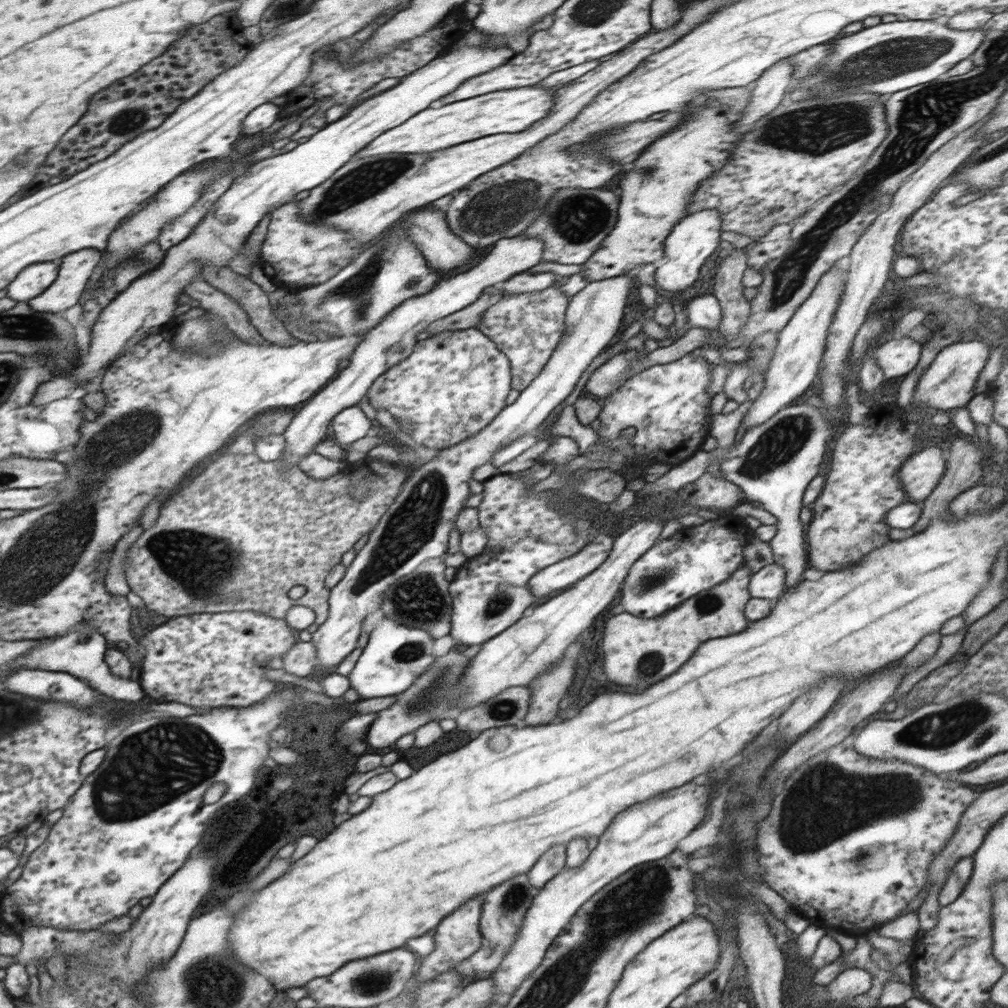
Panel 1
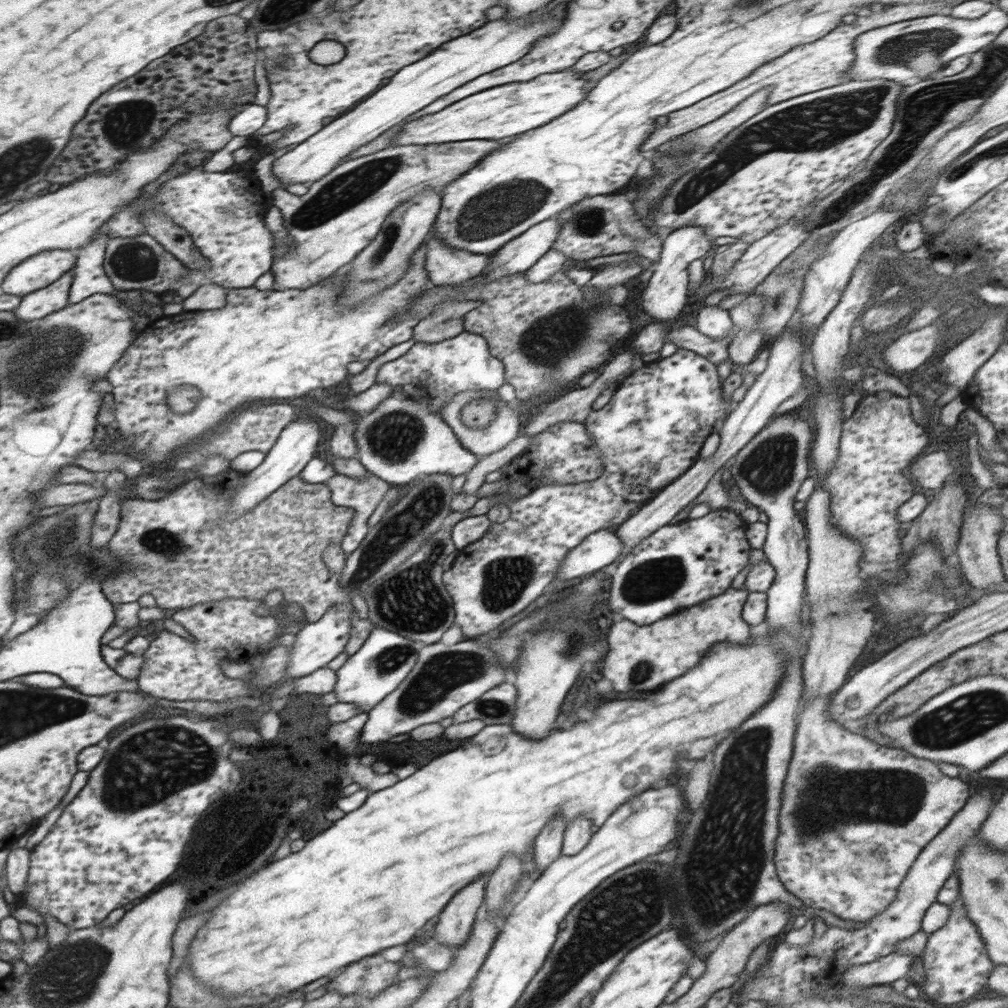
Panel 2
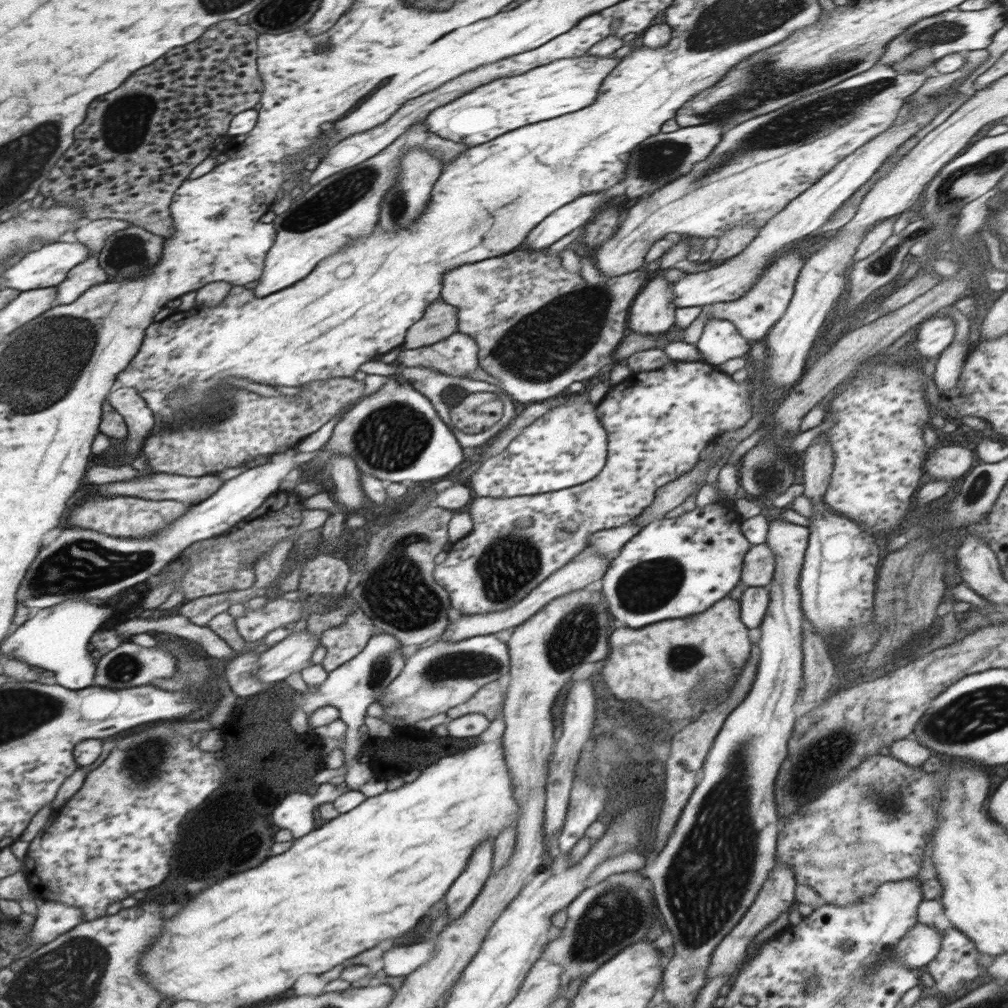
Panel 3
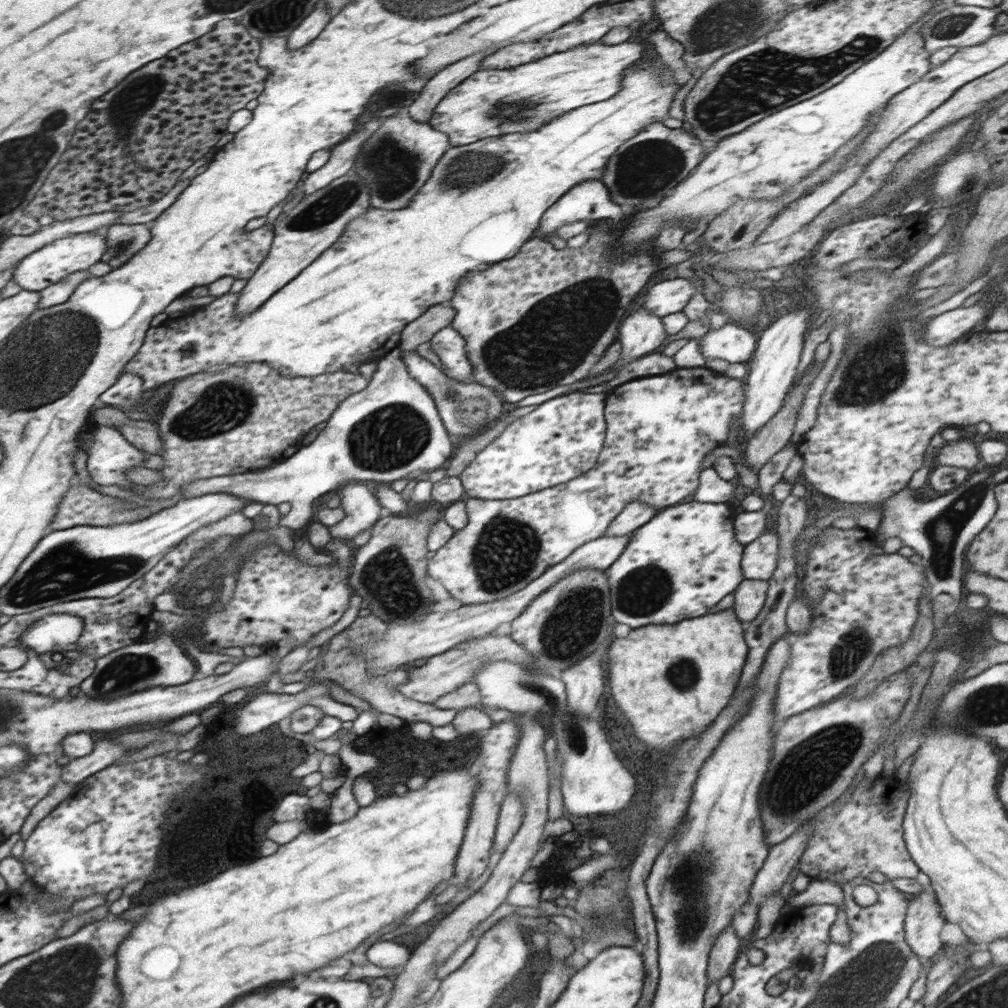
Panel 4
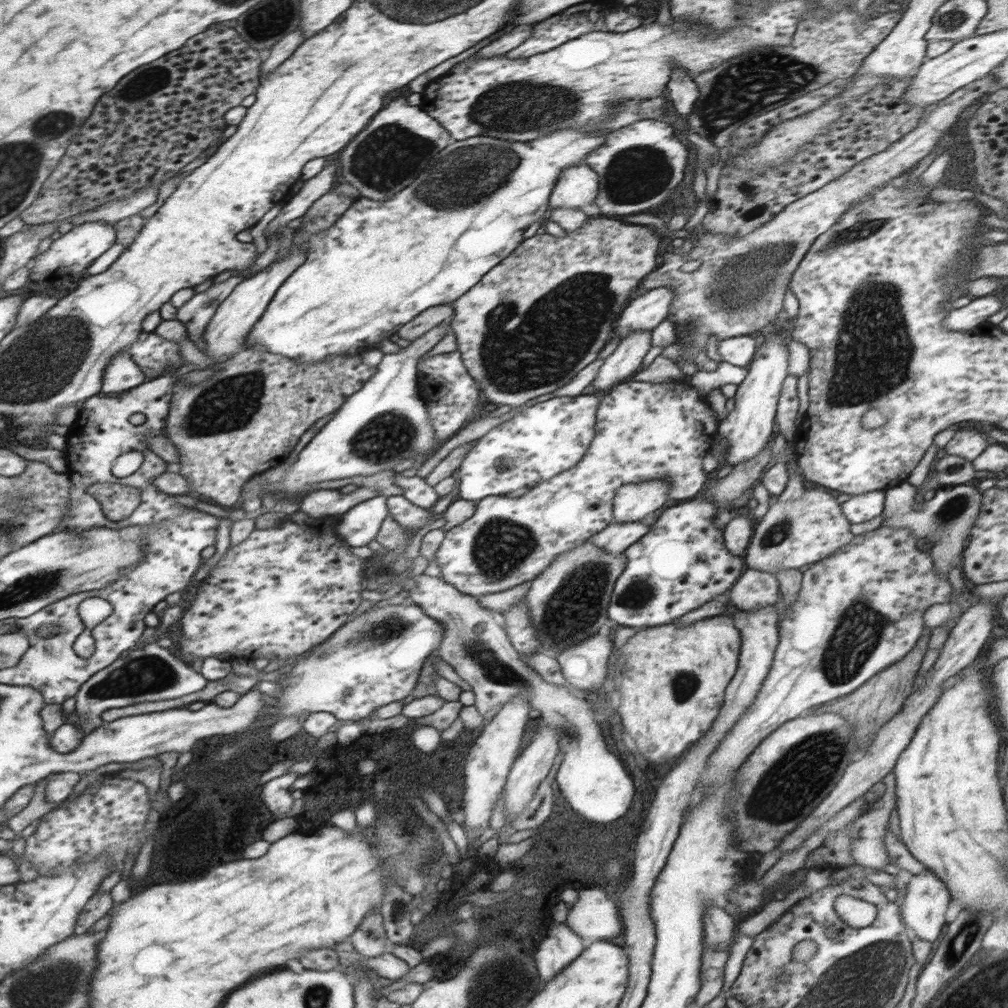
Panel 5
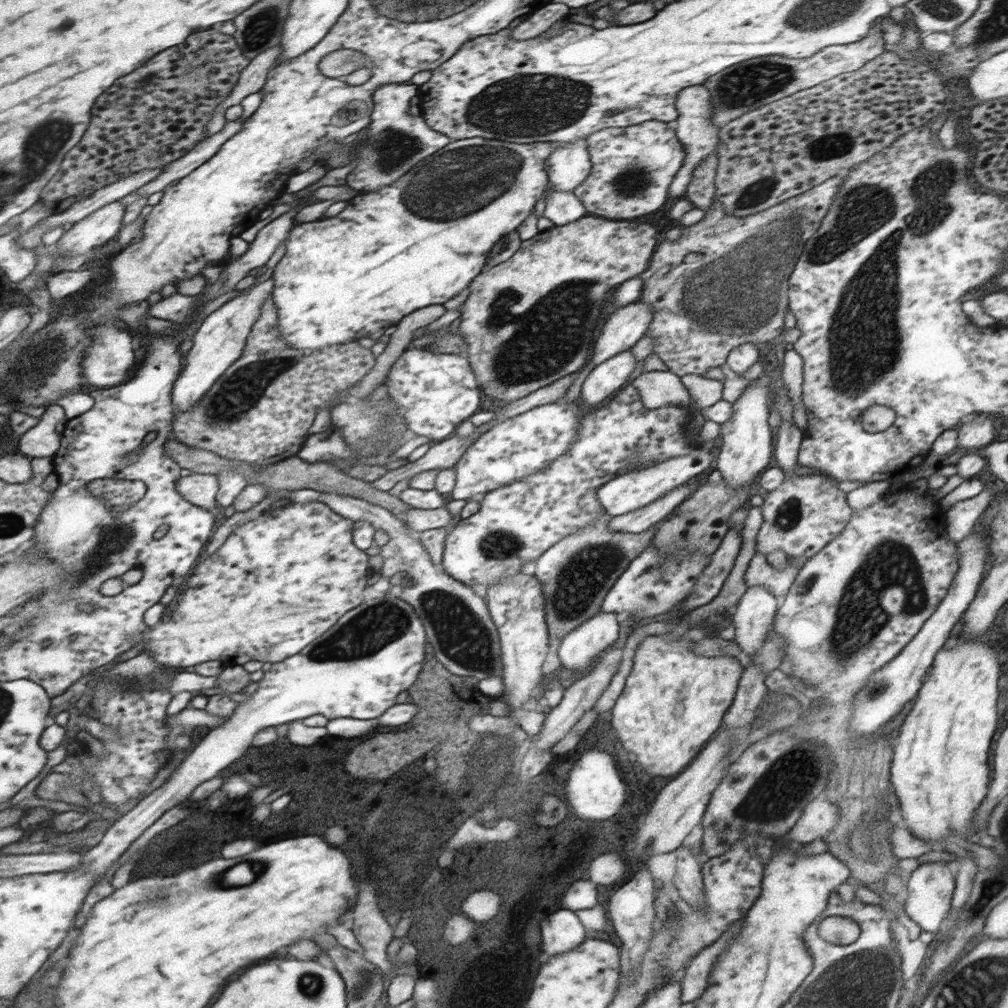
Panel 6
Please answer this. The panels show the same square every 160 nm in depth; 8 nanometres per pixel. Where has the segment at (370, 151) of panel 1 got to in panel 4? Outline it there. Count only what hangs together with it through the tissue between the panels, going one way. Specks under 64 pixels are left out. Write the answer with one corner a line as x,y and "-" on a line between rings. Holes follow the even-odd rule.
622,42
616,46
592,44
558,52
510,70
479,69
472,78
462,80
448,91
432,111
429,123
448,135
452,147
510,132
533,131
581,106
612,98
612,94
620,92
622,72
636,64
632,60
640,60
644,52
646,46
642,42

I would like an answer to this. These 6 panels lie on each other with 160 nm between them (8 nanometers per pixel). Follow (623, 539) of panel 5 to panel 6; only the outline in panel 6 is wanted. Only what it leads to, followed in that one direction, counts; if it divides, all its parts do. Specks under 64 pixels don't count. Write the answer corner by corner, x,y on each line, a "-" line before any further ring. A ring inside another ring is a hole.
692,482
684,483
668,492
666,497
662,496
648,506
638,510
627,512
620,516
613,516
608,524
608,529
615,532
642,533
658,526
664,519
668,518
674,510
695,493
696,486

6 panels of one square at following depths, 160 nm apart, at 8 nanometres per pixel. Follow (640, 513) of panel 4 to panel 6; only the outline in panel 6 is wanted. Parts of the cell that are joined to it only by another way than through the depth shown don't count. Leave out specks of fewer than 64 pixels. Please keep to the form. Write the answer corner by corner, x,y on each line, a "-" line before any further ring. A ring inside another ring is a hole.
699,445
686,456
672,458
646,469
628,471
624,475
606,482
604,487
600,487
596,491
596,498
611,517
638,510
658,501
662,496
666,497
668,492
674,491
676,487
688,483
691,478
706,471
715,456
716,450
704,450
702,445

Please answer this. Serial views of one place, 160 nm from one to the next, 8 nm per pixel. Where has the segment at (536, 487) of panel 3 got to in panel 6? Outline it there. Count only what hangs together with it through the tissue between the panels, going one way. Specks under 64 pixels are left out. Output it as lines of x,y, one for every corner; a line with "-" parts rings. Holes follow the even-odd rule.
573,402
543,404
494,425
452,464
456,474
455,486
450,493
453,500
487,494
547,468
575,443
580,419
587,411

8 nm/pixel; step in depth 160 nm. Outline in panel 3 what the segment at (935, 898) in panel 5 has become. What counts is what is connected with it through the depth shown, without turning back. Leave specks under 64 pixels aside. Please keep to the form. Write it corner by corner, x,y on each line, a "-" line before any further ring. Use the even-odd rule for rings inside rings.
917,922
896,945
896,955
904,968
928,965
940,951
942,935
934,926

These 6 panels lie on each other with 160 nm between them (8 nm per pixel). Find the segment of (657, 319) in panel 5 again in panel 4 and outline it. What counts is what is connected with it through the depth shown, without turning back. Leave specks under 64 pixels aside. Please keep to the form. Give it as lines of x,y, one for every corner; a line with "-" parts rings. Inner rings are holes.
665,278
649,289
642,307
651,310
656,316
668,316
682,311
696,290
696,282
690,279

